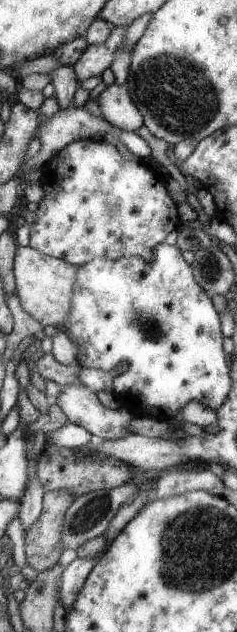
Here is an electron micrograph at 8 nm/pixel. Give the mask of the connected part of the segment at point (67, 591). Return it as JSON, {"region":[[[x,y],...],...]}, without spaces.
{"region":[[[101,554],[91,559],[76,557],[65,568],[62,576],[61,600],[66,611],[69,611],[74,602],[77,601],[78,595],[81,593],[90,571],[94,568],[94,565],[100,557]]]}

